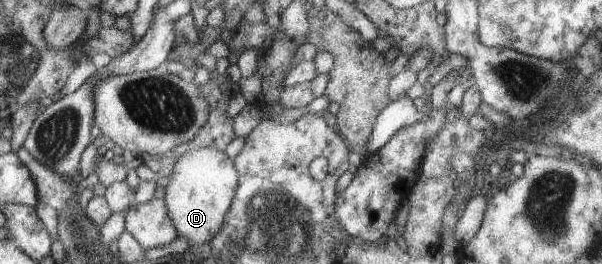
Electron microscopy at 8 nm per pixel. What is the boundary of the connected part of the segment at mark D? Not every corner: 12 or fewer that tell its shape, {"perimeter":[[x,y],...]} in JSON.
{"perimeter":[[219,149],[175,161],[164,201],[177,235],[209,244],[239,173]]}

